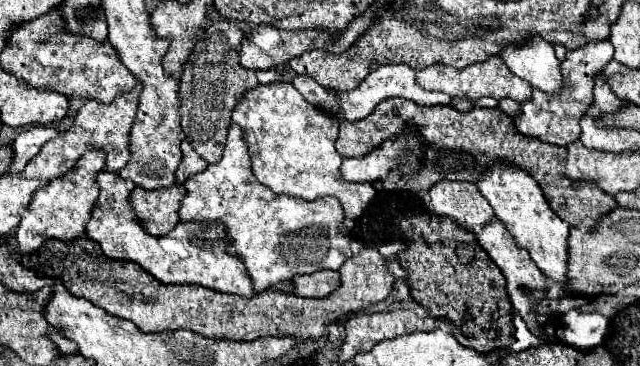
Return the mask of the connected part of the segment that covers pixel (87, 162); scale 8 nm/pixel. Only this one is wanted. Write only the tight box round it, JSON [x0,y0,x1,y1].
[16,149,106,253]

